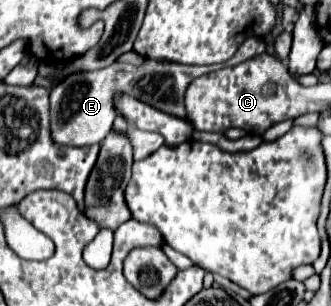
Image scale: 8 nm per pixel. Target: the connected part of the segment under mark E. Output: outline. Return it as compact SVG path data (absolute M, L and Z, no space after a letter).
M249 38L239 52L229 58L223 64L211 64L211 66L189 66L189 64L179 64L179 62L167 62L167 60L147 60L141 66L131 66L125 64L125 68L117 68L117 62L93 70L93 72L73 72L65 76L53 90L51 90L51 132L53 140L65 146L89 146L89 144L99 144L109 130L113 128L113 120L117 116L117 106L115 106L115 96L119 94L129 94L135 96L137 100L173 114L185 118L185 106L183 106L183 96L185 88L189 82L201 74L227 68L227 66L237 66L253 56L259 56L265 52L265 42L261 38Z

